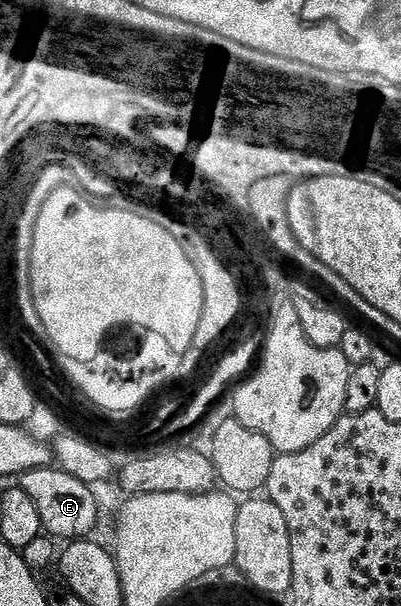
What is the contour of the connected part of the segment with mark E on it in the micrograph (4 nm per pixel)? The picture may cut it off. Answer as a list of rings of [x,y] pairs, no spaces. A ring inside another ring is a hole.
[[[58,466],[37,468],[20,477],[20,486],[36,502],[36,510],[40,510],[43,529],[47,533],[59,536],[62,542],[73,542],[86,538],[98,524],[98,500],[94,497],[95,489],[79,478],[63,471]]]

